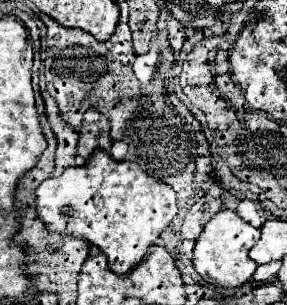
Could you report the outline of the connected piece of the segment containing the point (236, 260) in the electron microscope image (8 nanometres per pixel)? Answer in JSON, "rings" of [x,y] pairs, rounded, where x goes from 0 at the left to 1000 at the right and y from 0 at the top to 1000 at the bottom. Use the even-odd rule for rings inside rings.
{"rings":[[[780,685],[767,698],[753,698],[753,711],[739,711],[739,725],[718,731],[697,777],[683,784],[669,869],[690,889],[690,902],[711,908],[718,921],[746,921],[787,948],[843,941],[892,889],[892,862],[864,843],[864,823],[899,797],[899,784],[906,784],[906,757],[892,744],[857,731],[815,692]]]}

